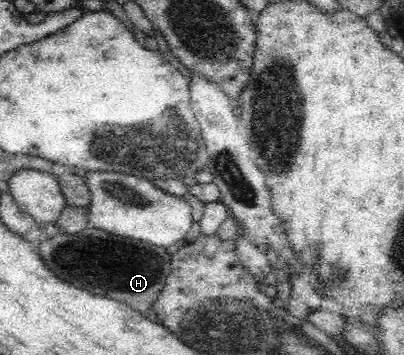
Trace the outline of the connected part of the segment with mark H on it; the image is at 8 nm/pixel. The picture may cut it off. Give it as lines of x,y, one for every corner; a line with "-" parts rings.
92,227
76,235
56,234
38,244
36,251
58,279
78,289
126,303
140,313
151,309
171,272
170,256
164,248

